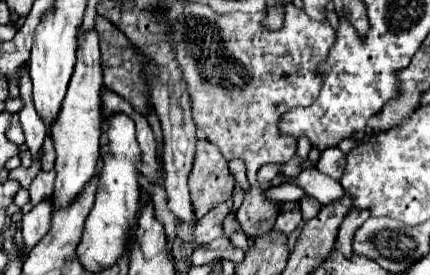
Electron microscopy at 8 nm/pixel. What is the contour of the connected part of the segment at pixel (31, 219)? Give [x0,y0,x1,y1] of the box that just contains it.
[20,201,52,259]

